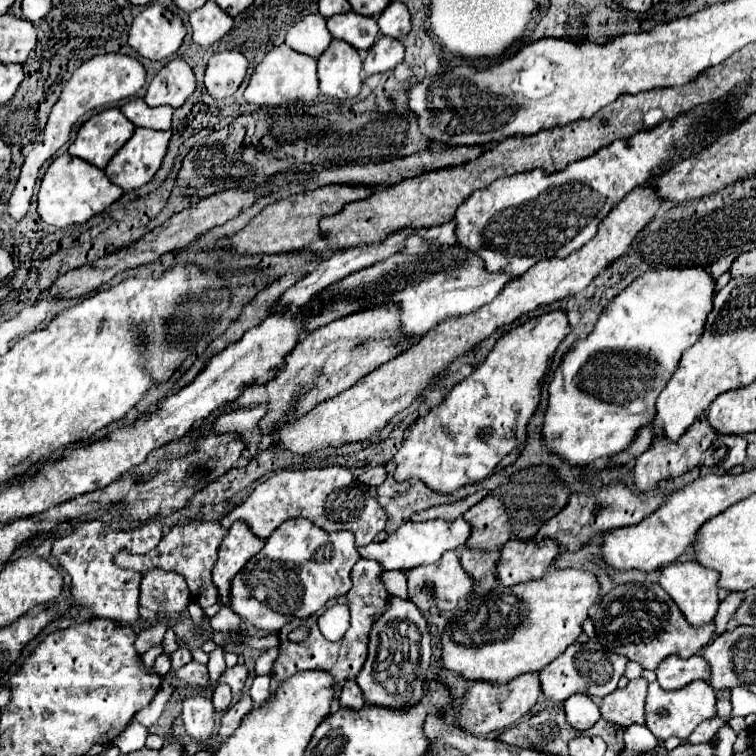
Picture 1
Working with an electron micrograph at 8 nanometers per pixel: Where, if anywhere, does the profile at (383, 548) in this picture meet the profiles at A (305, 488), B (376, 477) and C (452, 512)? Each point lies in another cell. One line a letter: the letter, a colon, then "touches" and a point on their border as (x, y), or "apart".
A: touches (365, 545)
B: apart
C: touches (435, 519)

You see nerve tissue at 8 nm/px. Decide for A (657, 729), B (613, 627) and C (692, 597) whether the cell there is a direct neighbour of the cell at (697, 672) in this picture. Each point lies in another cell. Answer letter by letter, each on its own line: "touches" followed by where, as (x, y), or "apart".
A: touches (680, 687)
B: touches (676, 656)
C: apart

